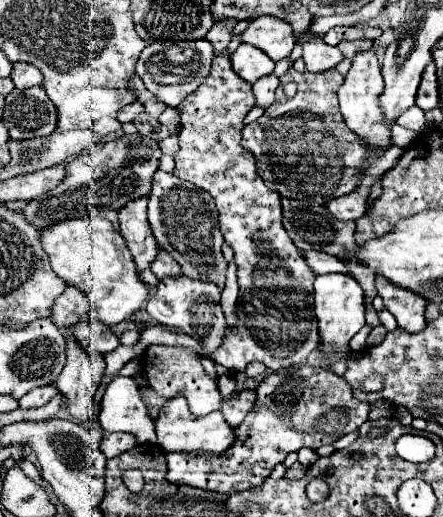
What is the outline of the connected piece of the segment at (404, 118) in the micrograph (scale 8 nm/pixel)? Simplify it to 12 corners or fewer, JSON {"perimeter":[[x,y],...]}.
{"perimeter":[[412,106],[396,124],[410,130],[420,130],[426,126],[424,112],[418,106]]}

